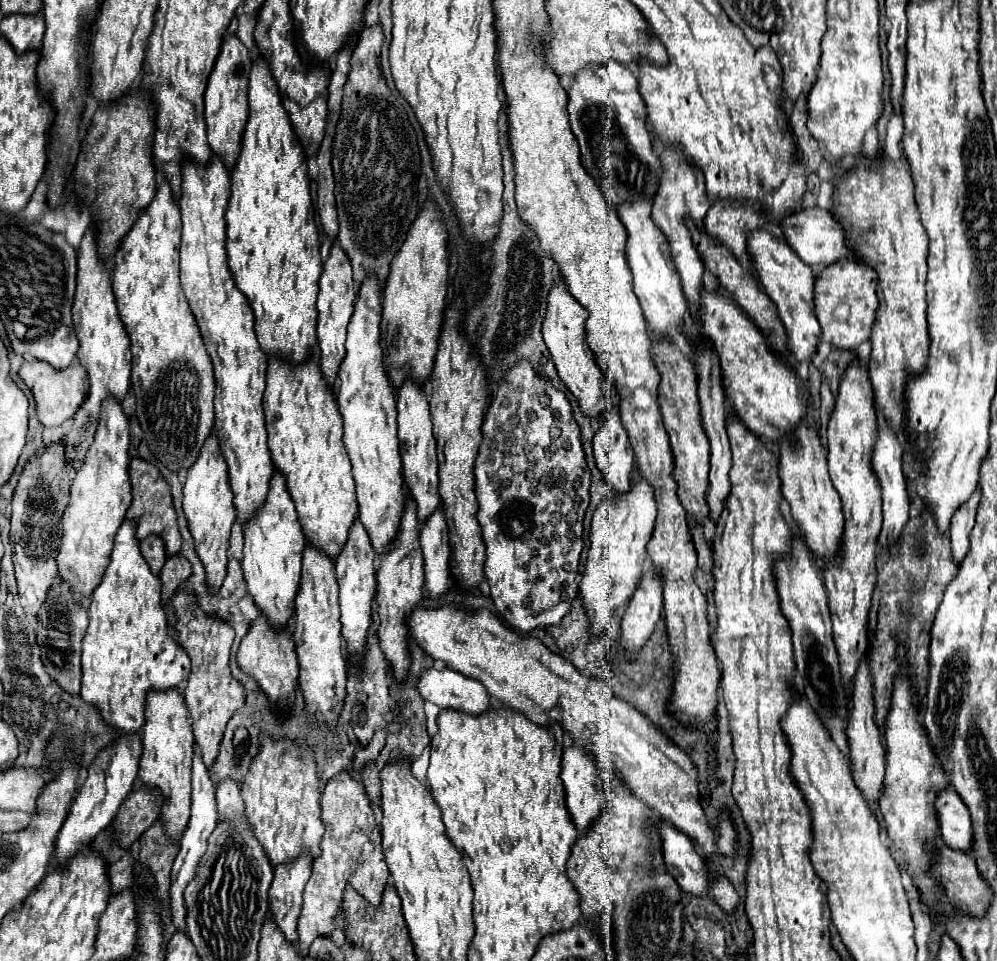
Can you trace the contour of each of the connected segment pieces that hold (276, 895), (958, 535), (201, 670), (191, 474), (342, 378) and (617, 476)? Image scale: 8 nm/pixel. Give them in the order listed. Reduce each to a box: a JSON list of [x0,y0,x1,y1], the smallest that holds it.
[[269,854,311,942],[949,490,981,564],[171,590,245,768],[183,434,235,594],[337,282,405,554],[593,412,633,494]]

